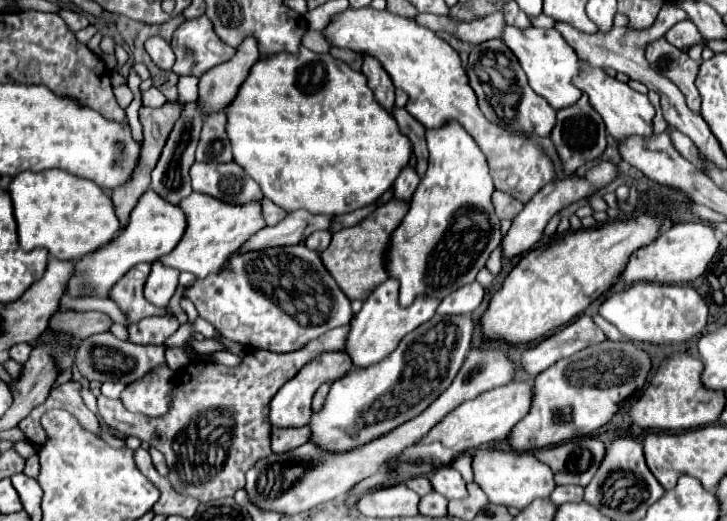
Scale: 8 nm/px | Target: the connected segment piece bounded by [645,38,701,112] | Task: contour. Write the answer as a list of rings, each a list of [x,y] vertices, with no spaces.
[[[659,38],[647,46],[647,62],[651,68],[665,78],[669,78],[687,98],[687,106],[699,112],[701,100],[695,88],[695,76],[699,72],[699,62],[691,60],[683,50],[669,44],[665,38]]]

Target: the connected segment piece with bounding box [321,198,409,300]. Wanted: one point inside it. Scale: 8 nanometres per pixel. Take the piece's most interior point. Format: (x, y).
(356, 256)

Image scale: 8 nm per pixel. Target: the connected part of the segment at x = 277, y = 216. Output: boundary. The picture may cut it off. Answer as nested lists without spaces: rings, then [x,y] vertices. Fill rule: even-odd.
[[[261,200],[261,202],[263,202],[263,216],[265,216],[267,226],[275,226],[287,216],[287,212],[283,208],[279,208],[277,204],[273,204],[271,200]]]

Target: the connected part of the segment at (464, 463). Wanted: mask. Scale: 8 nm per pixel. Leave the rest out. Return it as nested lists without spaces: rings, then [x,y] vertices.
[[[467,452],[461,454],[451,466],[453,466],[455,470],[461,472],[461,476],[463,476],[465,482],[473,482],[473,476],[471,476],[471,456],[469,456]]]

